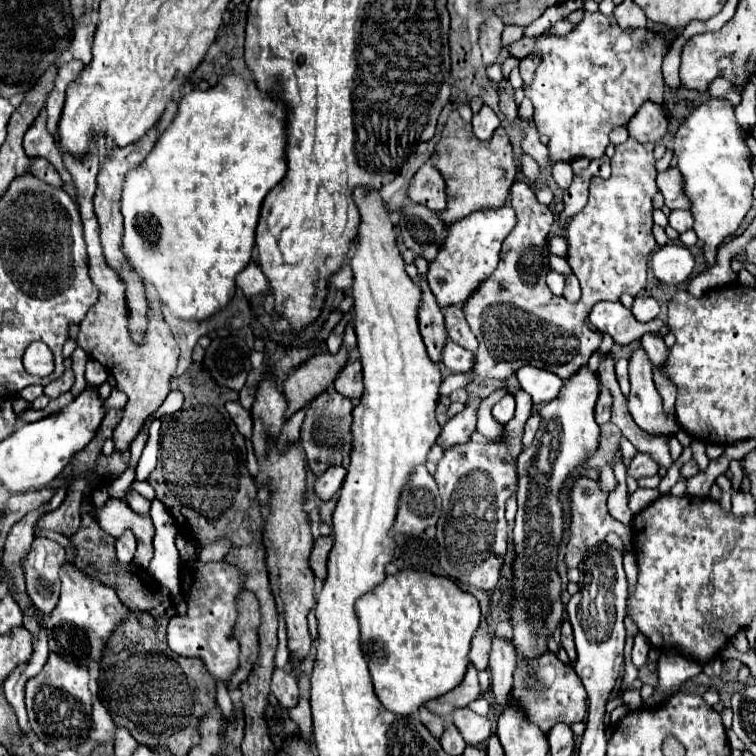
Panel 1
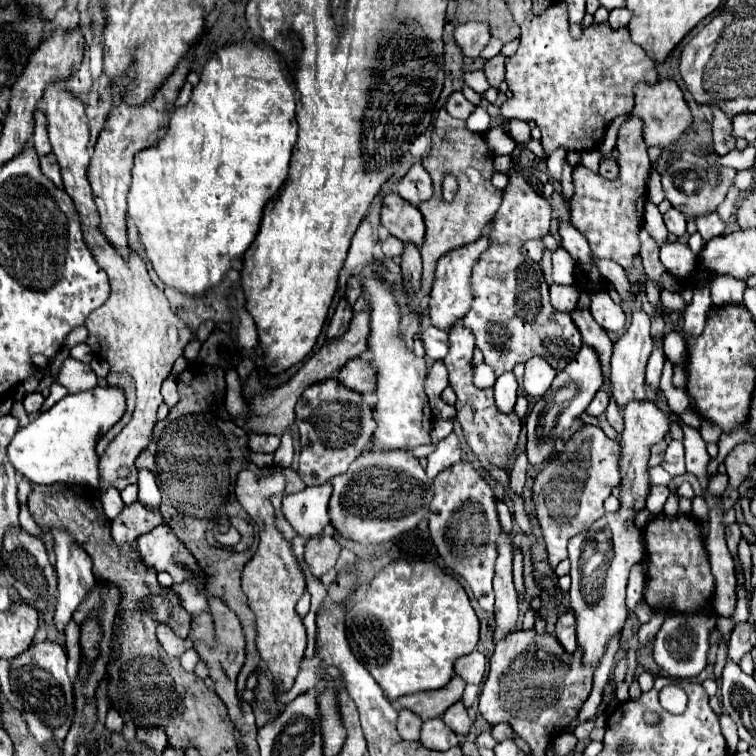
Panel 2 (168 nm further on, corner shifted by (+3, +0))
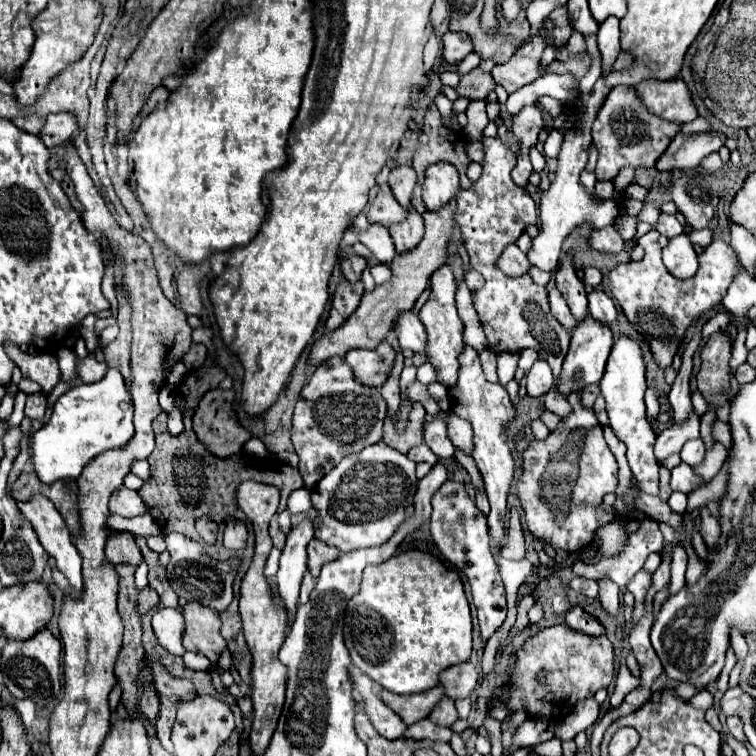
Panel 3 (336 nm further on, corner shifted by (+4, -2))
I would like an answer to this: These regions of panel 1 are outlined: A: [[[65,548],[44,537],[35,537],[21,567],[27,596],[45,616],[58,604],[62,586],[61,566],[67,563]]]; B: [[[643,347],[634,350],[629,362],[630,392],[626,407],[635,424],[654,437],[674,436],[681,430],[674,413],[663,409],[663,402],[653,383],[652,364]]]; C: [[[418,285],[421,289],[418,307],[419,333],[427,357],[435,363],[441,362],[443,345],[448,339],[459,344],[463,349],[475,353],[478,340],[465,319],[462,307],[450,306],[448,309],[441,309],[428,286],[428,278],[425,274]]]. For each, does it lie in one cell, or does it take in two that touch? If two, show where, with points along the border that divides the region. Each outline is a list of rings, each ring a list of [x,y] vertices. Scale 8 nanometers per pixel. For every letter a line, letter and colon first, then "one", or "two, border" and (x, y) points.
A: one
B: one
C: two, border (443, 310), (444, 329), (448, 338)

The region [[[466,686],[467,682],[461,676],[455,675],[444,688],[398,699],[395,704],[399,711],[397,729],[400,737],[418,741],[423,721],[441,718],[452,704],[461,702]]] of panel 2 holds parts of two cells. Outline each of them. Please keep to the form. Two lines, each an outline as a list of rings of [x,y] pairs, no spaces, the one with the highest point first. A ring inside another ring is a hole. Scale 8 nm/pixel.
[[[455,675],[444,688],[410,694],[398,699],[395,704],[398,708],[411,710],[423,721],[441,718],[452,704],[462,701],[466,686],[467,682],[461,676]]]
[[[398,708],[399,716],[397,719],[397,729],[400,737],[404,740],[419,740],[421,735],[421,727],[423,720],[420,716],[407,710],[407,708]]]

